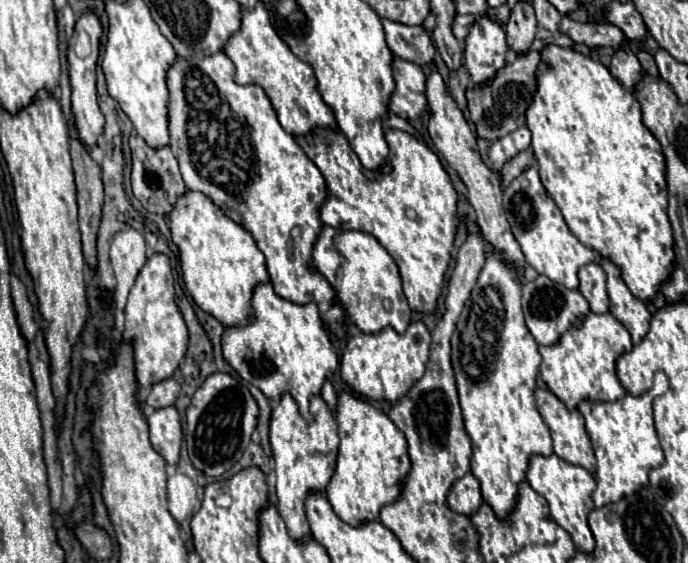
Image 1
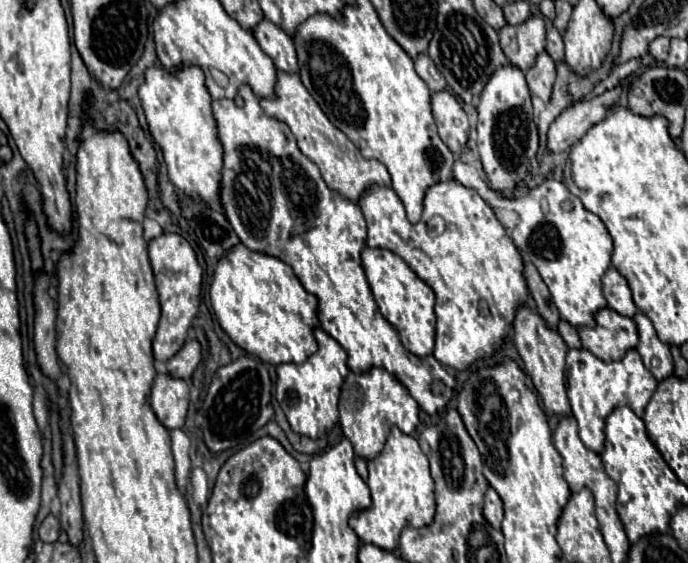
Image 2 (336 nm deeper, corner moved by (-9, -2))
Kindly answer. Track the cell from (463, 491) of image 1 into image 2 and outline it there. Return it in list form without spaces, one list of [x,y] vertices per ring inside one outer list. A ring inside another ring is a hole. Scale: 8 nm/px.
[[[491,487],[485,491],[483,517],[491,523],[491,527],[501,529],[501,521],[503,521],[503,503],[501,503],[501,497],[497,495],[497,491],[491,489]]]

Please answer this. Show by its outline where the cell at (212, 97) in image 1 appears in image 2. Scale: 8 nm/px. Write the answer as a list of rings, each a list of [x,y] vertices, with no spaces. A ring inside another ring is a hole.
[[[249,85],[239,87],[239,97],[243,99],[243,107],[239,107],[233,99],[215,99],[211,103],[213,117],[217,121],[219,143],[223,145],[223,169],[221,169],[221,189],[219,201],[223,211],[235,229],[241,243],[253,251],[273,255],[283,263],[291,265],[295,275],[299,277],[305,291],[317,297],[317,317],[319,327],[329,333],[347,353],[347,365],[353,371],[367,371],[367,367],[387,367],[397,379],[407,387],[411,397],[421,405],[429,415],[445,409],[445,405],[453,397],[455,379],[447,373],[447,369],[433,357],[417,357],[407,351],[397,331],[383,319],[379,307],[373,299],[369,283],[365,279],[361,267],[361,249],[365,245],[367,227],[361,209],[345,199],[341,193],[327,187],[315,163],[311,163],[297,147],[293,133],[283,121],[269,117],[261,107]]]

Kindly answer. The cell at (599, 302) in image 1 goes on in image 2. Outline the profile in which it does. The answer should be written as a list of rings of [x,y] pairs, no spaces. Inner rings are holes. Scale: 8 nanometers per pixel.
[[[609,267],[607,273],[603,275],[603,293],[605,293],[605,299],[607,299],[607,305],[617,311],[619,315],[625,315],[625,317],[633,317],[637,307],[631,299],[631,291],[629,291],[629,285],[625,281],[625,277],[615,269],[615,267]]]

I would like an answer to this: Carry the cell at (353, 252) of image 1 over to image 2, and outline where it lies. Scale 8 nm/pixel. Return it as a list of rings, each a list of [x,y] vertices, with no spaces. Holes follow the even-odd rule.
[[[365,247],[361,251],[361,263],[363,263],[369,287],[373,291],[373,297],[379,305],[381,315],[397,329],[403,347],[417,357],[431,355],[433,337],[435,337],[435,313],[433,313],[435,293],[431,291],[431,287],[423,283],[411,271],[411,267],[389,249]]]

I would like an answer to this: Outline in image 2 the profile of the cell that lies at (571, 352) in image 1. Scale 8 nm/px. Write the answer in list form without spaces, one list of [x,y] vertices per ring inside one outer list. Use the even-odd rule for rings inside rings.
[[[569,349],[567,351],[567,397],[571,403],[571,411],[579,423],[579,437],[585,447],[601,453],[603,451],[603,427],[607,415],[621,405],[633,409],[635,415],[643,415],[653,391],[657,387],[657,379],[643,365],[639,353],[629,349],[619,361],[601,361],[587,349]]]

